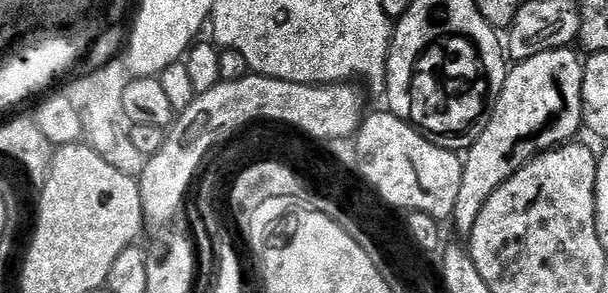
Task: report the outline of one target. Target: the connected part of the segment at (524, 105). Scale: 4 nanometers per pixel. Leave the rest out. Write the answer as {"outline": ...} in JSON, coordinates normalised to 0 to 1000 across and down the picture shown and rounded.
{"outline":[[[921,160],[900,181],[887,181],[872,201],[855,205],[850,229],[832,253],[827,304],[811,352],[811,382],[804,392],[794,454],[763,519],[758,573],[762,618],[755,618],[755,662],[748,683],[743,771],[752,771],[758,809],[768,809],[781,782],[781,754],[788,754],[788,727],[794,727],[794,700],[811,669],[842,597],[854,590],[860,563],[867,563],[883,529],[908,515],[913,502],[947,478],[949,444],[959,433],[956,403],[956,276],[959,270],[959,201],[947,188],[947,171]]]}

